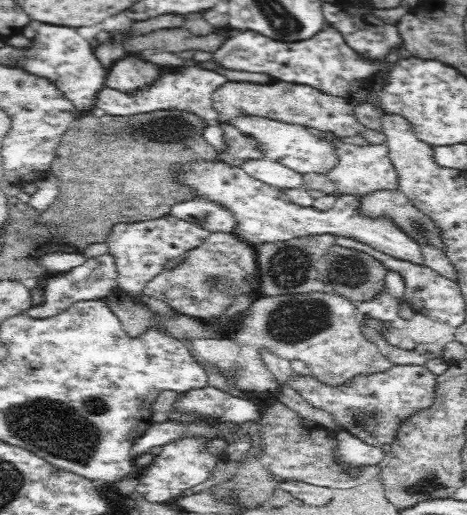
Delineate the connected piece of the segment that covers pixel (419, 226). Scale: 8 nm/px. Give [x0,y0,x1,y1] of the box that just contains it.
[362,189,442,249]

